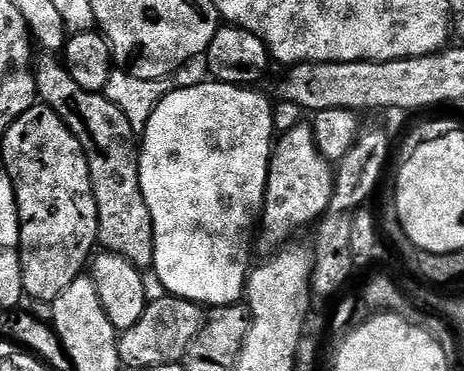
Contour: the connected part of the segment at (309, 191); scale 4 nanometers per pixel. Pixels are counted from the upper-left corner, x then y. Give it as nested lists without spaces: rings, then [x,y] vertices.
[[[300,123],[293,131],[285,131],[274,142],[269,163],[269,175],[265,187],[261,229],[267,245],[283,247],[294,233],[306,225],[314,226],[329,207],[329,199],[335,190],[335,169],[326,161],[315,143],[315,131],[310,124]]]

